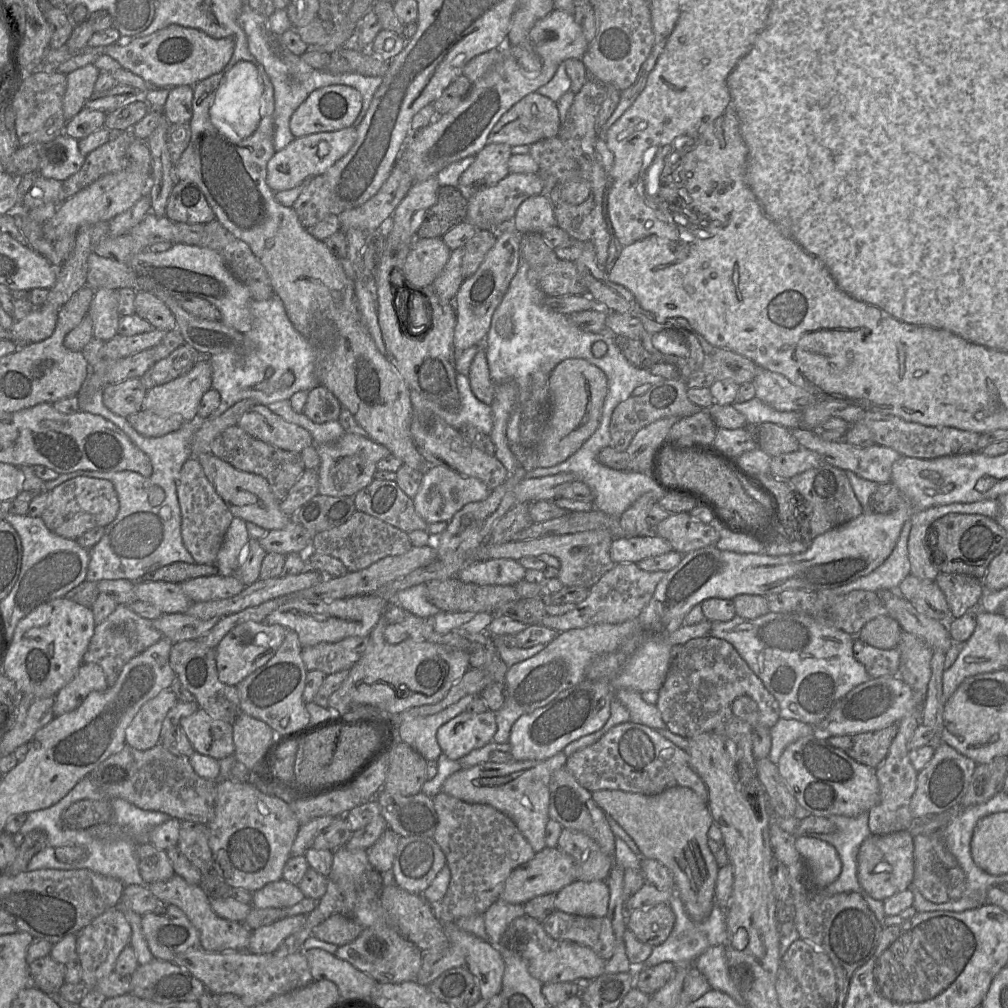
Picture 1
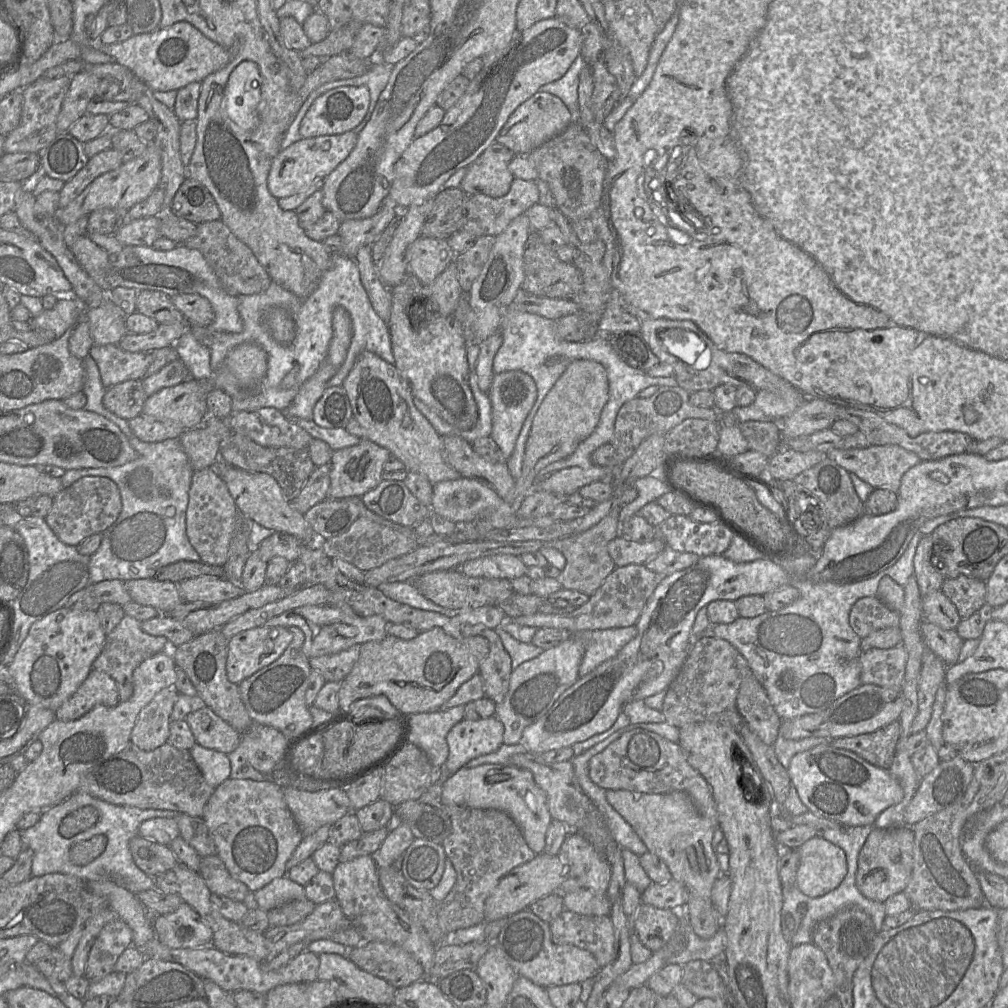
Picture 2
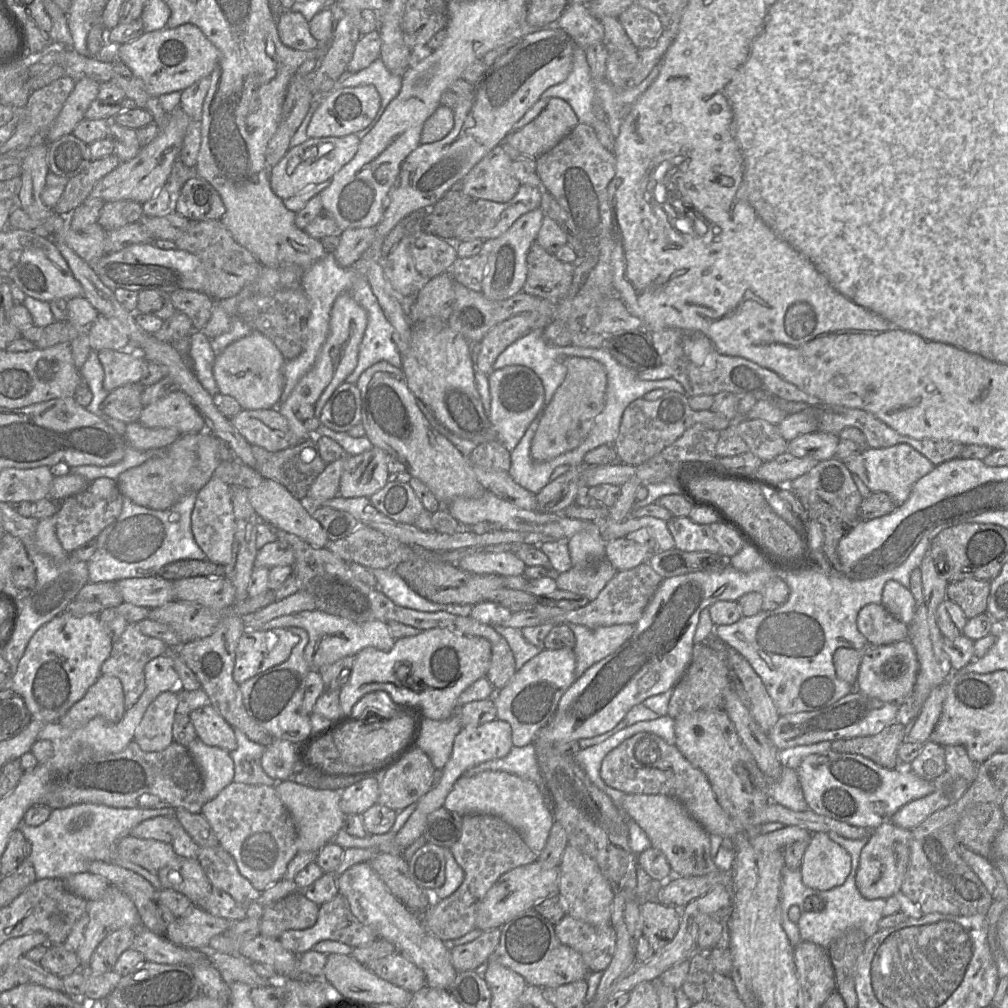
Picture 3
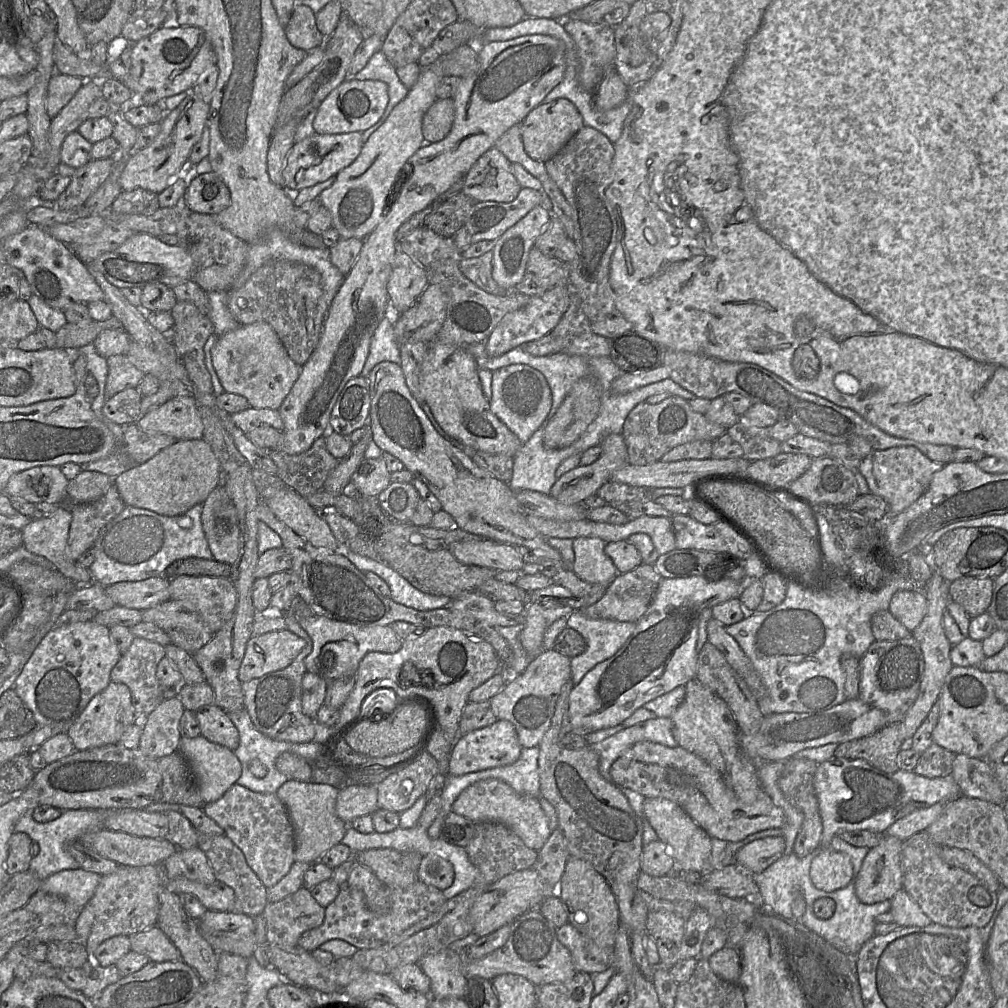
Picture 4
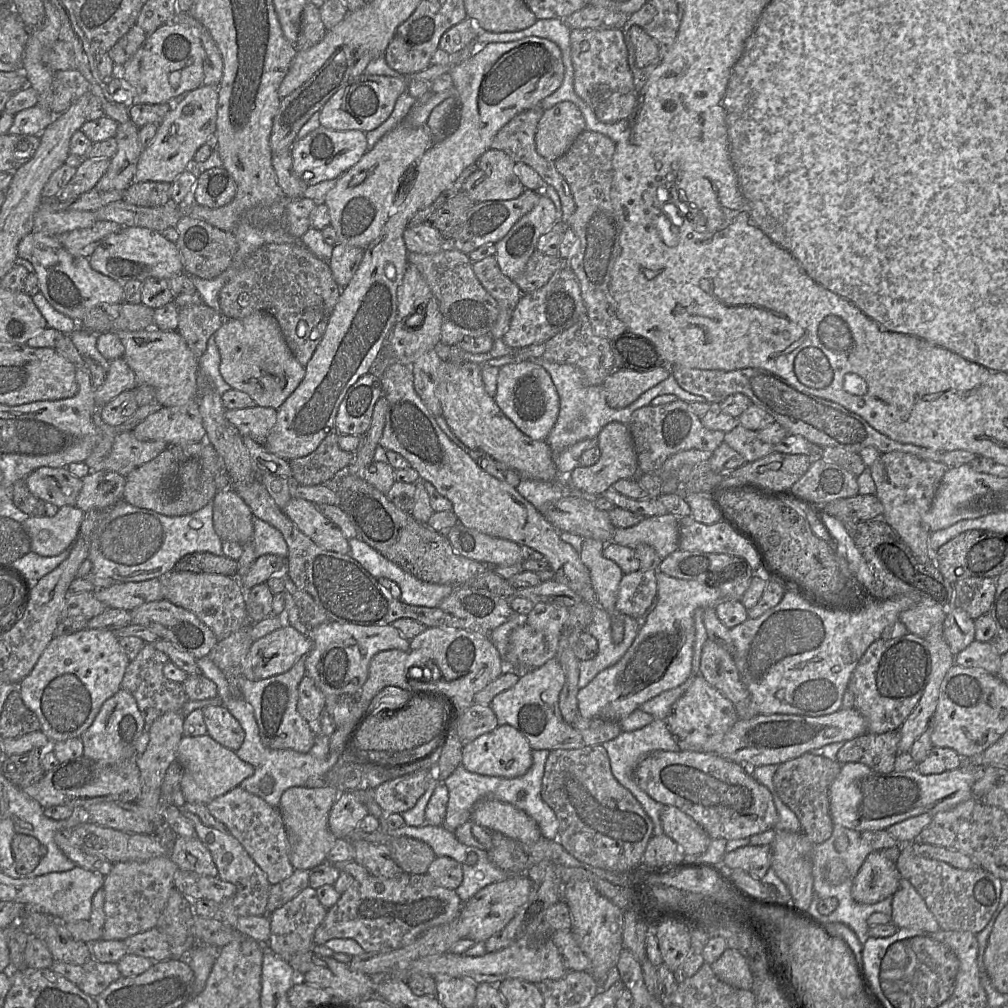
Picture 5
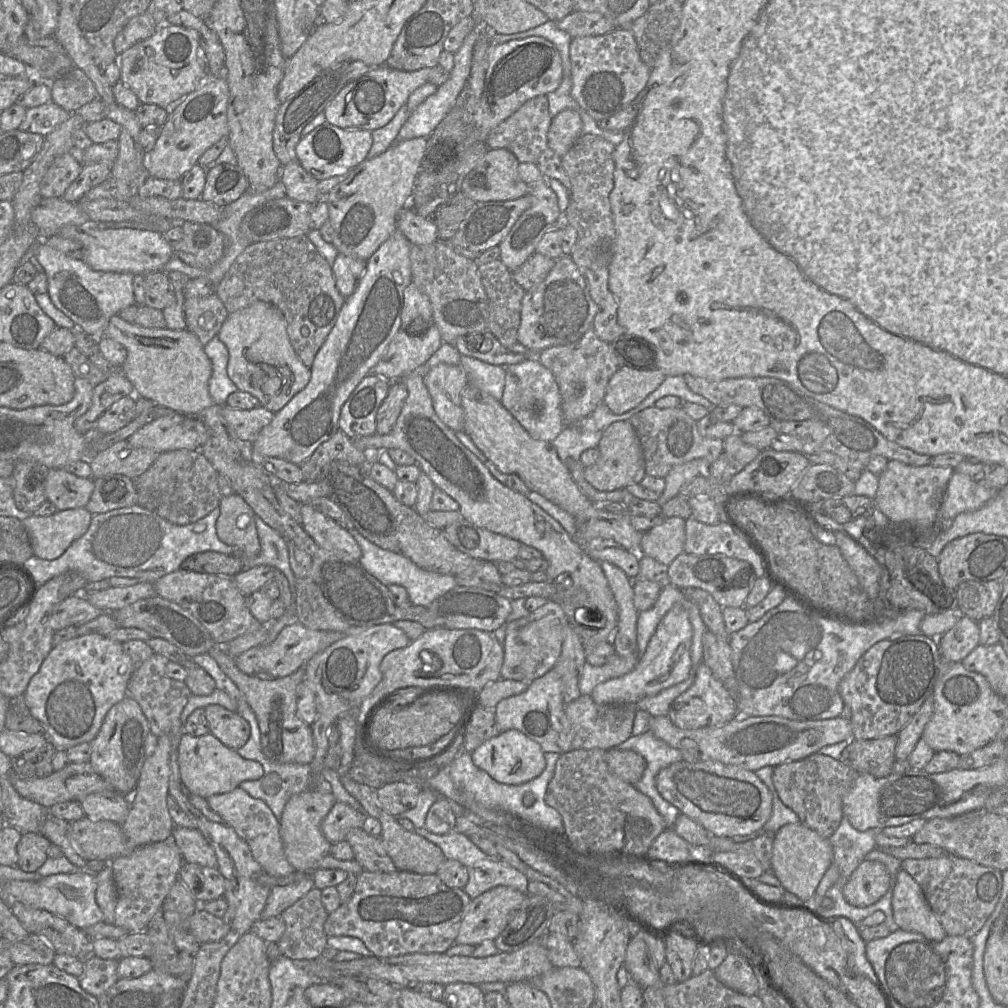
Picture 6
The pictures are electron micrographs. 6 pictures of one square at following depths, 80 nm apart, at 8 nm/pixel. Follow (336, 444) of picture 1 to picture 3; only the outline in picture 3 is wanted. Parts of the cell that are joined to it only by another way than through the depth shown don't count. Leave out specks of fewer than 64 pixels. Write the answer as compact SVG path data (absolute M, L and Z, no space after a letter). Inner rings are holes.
M373 447L362 454L346 456L337 496L369 498L381 490L389 482L386 455L384 450Z

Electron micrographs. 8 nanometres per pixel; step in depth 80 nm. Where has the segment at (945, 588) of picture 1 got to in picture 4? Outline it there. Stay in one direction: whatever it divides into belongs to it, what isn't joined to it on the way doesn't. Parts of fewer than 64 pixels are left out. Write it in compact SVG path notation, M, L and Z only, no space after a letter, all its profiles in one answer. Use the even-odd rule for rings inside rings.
M963 577L949 583L952 601L960 604L972 619L987 612L993 595L994 579Z

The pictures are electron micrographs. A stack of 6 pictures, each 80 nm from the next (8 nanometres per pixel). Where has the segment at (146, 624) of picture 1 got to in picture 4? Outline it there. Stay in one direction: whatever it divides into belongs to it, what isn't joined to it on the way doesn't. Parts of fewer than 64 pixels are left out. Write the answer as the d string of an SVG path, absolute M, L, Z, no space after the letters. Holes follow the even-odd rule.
M135 637L128 650L122 653L111 670L111 680L125 684L131 692L131 700L136 712L137 722L143 728L146 717L165 699L176 696L178 688L166 688L157 679L158 663L166 656L165 647L141 637Z

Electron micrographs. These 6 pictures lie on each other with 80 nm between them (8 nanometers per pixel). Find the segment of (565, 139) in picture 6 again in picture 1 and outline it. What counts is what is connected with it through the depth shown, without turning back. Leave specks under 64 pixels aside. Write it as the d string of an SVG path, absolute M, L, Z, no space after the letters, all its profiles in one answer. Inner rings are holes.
M537 91L523 97L504 113L488 136L488 143L505 143L510 147L532 145L542 139L557 136L562 119L555 101L541 95Z

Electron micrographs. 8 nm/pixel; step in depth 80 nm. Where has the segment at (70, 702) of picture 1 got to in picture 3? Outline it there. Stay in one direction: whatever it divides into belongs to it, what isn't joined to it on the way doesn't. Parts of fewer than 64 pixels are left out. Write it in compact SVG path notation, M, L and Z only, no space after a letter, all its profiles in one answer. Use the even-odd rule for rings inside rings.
M101 674L84 697L76 702L58 723L72 730L85 726L96 716L116 723L123 718L125 711L121 681L117 677Z

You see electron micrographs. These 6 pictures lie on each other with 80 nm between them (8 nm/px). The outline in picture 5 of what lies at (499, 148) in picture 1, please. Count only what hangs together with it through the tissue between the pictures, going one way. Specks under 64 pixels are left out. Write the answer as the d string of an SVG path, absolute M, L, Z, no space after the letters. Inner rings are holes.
M493 148L480 156L475 171L462 186L462 192L476 203L516 199L524 190L515 172L515 162L505 152Z

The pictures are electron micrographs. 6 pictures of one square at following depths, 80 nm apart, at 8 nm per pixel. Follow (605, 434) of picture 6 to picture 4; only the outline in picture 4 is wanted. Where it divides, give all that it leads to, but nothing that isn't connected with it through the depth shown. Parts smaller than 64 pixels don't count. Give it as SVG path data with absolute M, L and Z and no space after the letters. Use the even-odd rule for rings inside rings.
M609 434L600 447L600 457L589 465L579 465L564 473L552 486L549 495L567 505L582 504L608 482L612 474L629 464L622 434Z

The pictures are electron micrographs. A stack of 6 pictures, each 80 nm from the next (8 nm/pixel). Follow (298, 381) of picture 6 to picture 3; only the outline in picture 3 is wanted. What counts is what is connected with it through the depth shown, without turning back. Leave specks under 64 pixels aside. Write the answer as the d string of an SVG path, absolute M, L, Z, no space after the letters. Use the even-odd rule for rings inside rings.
M254 330L232 342L215 356L213 374L218 392L235 398L242 409L276 408L283 391L282 369L285 361L275 344L261 332Z

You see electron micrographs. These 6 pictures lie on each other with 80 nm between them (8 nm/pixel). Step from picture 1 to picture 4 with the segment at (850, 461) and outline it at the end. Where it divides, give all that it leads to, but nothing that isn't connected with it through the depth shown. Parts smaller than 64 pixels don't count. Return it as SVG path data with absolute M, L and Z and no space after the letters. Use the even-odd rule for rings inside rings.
M897 446L873 450L859 465L870 493L882 497L889 505L889 514L898 514L913 504L928 489L933 475L945 464L934 462L914 446Z

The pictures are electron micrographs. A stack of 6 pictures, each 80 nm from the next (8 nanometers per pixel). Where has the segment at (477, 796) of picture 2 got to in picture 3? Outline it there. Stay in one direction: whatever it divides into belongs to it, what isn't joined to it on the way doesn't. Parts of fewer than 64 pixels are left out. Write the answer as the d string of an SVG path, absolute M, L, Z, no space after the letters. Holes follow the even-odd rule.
M483 771L472 777L461 776L447 795L443 807L460 815L487 814L500 817L516 829L527 846L537 854L544 849L555 822L552 807L548 805L542 787L500 771Z

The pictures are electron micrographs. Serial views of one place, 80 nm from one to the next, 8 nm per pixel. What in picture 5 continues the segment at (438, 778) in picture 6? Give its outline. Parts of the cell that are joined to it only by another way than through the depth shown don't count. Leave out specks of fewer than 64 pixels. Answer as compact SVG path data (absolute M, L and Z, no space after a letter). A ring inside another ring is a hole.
M532 750L533 763L530 769L516 778L503 778L472 773L463 765L456 769L443 781L448 789L448 803L442 826L454 831L459 825L471 819L471 812L477 802L490 798L509 803L524 811L537 823L542 837L549 840L558 839L559 821L553 809L541 797L542 779L549 750Z

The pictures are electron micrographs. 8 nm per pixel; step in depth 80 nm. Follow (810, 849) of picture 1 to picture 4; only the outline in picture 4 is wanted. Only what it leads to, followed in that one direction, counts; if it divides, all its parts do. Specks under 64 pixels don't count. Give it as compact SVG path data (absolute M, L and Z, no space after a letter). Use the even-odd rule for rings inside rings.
M821 844L816 849L809 876L819 890L832 892L846 887L852 879L853 866L848 855Z

